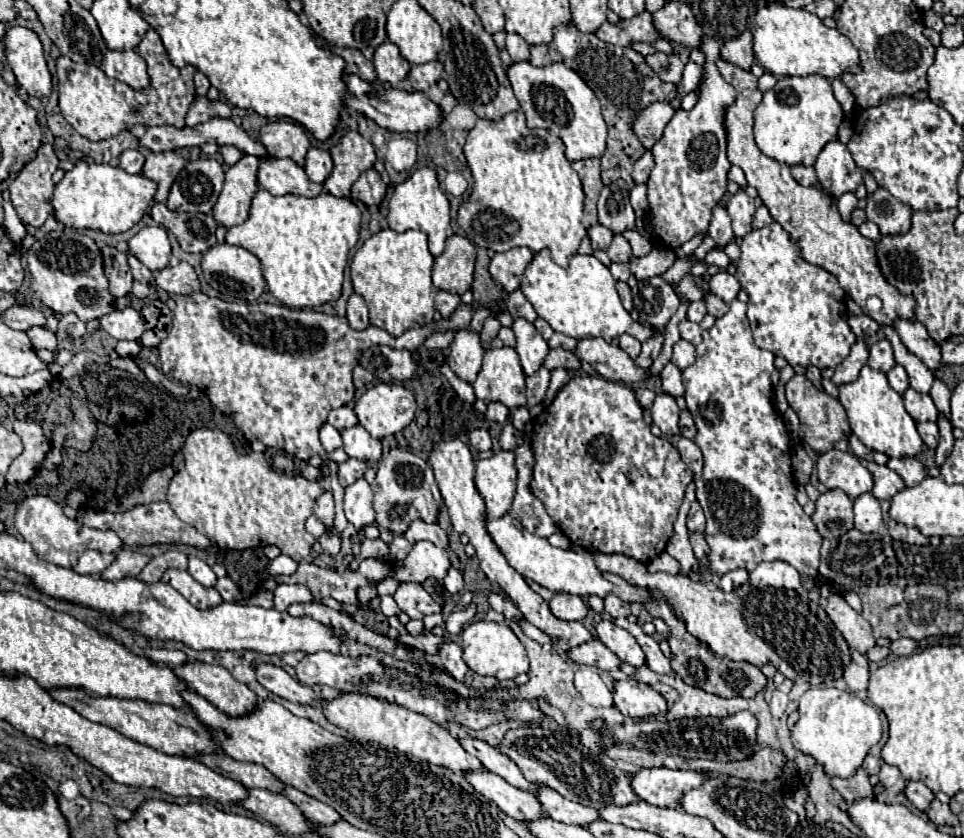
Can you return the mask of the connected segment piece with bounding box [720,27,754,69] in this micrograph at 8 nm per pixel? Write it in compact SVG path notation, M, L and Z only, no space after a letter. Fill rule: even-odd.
M747 27L746 33L740 35L740 39L734 39L734 41L728 41L724 47L722 47L722 57L736 63L738 67L742 69L750 69L752 63L754 63L754 49L752 49L752 43L754 43L754 37L752 36L751 29Z

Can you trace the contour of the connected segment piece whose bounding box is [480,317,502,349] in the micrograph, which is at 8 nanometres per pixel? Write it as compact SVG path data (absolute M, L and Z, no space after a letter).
M488 317L488 319L486 319L484 329L482 329L482 333L480 333L480 339L482 339L482 347L484 347L484 349L488 349L490 341L498 335L500 327L502 327L502 325L500 325L500 321L498 321L496 317Z

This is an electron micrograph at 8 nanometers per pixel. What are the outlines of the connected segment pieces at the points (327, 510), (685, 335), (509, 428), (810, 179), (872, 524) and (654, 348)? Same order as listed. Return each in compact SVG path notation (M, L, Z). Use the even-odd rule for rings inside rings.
M324 491L324 493L316 499L314 515L316 515L328 529L332 529L332 521L334 521L334 497L332 497L332 491Z
M684 319L684 321L678 323L678 329L680 329L680 337L694 343L694 345L698 345L702 341L702 327L698 323Z
M508 423L508 425L502 429L500 447L502 447L502 449L508 449L508 451L512 451L512 449L518 447L518 429L516 429L512 423Z
M792 165L792 177L800 183L800 185L818 185L816 179L816 171L814 167L806 167L806 165Z
M864 493L854 501L854 527L864 533L874 533L882 527L880 501L872 493Z
M656 329L654 335L642 343L642 353L638 355L636 363L640 363L640 367L650 367L652 361L660 355L662 351L662 343L664 343L664 329Z

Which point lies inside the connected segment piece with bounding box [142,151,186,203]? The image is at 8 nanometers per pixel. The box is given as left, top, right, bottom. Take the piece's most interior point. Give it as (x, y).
(161, 167)

